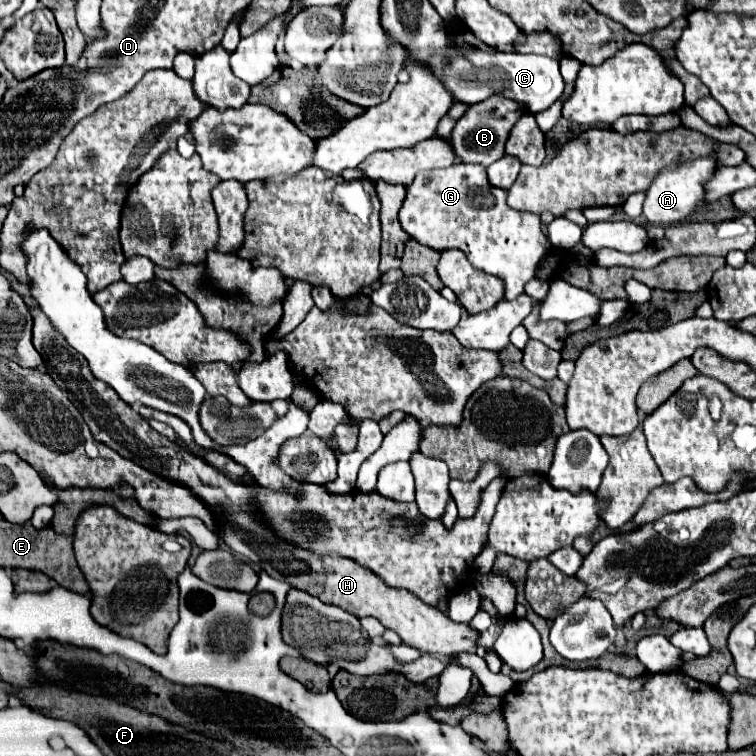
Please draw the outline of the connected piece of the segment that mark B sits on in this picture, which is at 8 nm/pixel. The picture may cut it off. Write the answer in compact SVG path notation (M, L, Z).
M491 95L485 101L479 101L467 109L467 113L455 123L451 133L451 145L455 155L463 163L479 163L483 167L489 167L493 161L501 159L505 155L505 141L509 137L511 127L527 113L527 107L523 103L507 99L503 95Z

